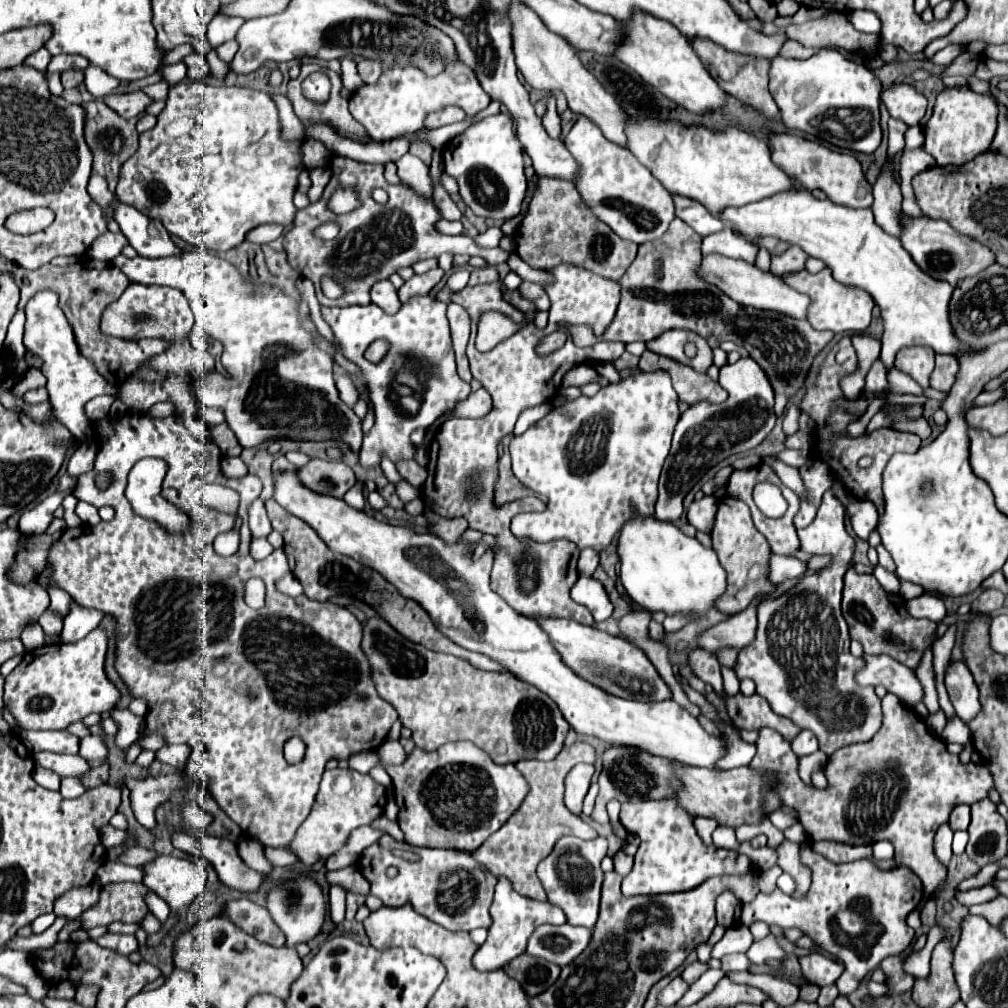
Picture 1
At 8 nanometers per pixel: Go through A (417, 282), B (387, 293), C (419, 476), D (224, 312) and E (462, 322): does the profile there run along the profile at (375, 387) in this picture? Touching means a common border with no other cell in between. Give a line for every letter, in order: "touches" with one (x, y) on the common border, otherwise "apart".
A: touches (413, 296)
B: touches (385, 311)
C: touches (403, 459)
D: touches (361, 444)
E: touches (453, 348)

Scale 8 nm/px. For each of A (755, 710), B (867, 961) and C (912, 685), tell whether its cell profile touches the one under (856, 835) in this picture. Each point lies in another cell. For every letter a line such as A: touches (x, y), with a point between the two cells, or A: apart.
A: touches (776, 731)
B: touches (917, 876)
C: touches (900, 699)

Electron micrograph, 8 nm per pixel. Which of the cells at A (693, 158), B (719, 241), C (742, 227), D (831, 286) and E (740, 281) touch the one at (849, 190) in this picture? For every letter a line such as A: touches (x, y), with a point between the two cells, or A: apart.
A: touches (777, 164)
B: apart
C: touches (847, 205)
D: apart
E: apart

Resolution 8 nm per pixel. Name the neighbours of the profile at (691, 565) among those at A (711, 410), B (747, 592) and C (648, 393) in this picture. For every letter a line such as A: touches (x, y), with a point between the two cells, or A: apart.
A: touches (665, 520)
B: touches (725, 578)
C: touches (630, 516)

